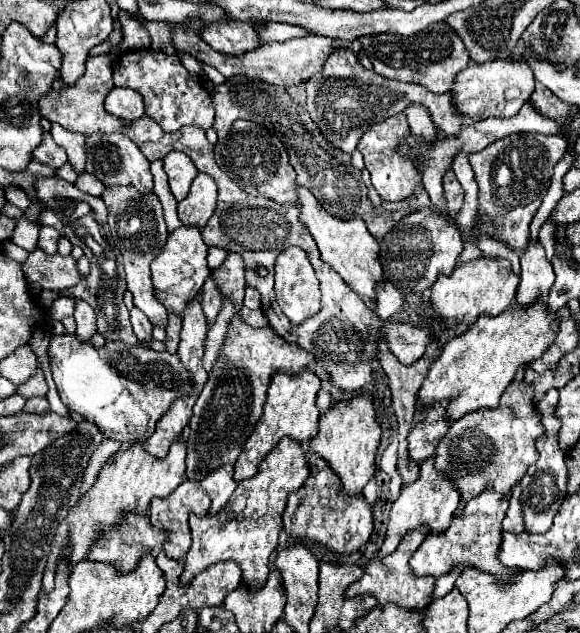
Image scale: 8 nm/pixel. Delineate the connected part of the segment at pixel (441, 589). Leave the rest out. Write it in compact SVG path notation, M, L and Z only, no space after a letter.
M458 567L458 571L452 571L450 575L444 575L442 579L436 579L436 589L434 589L434 599L438 599L438 597L442 597L442 595L446 595L446 593L450 593L452 589L454 589L454 581L456 581L456 577L460 575L460 571L462 571L464 567Z

